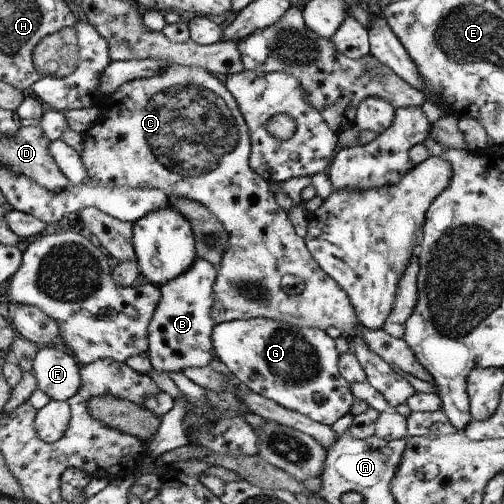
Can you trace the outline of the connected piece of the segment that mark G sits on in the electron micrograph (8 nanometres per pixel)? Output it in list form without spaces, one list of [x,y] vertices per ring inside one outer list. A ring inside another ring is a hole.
[[[256,317],[217,324],[211,339],[215,355],[252,392],[323,425],[332,426],[350,412],[355,398],[340,374],[334,339],[323,330]]]

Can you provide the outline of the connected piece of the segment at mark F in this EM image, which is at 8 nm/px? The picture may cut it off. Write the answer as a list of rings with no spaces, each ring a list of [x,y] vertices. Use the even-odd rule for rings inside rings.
[[[40,348],[33,360],[33,372],[38,388],[51,399],[66,401],[81,385],[80,364],[65,348]]]

